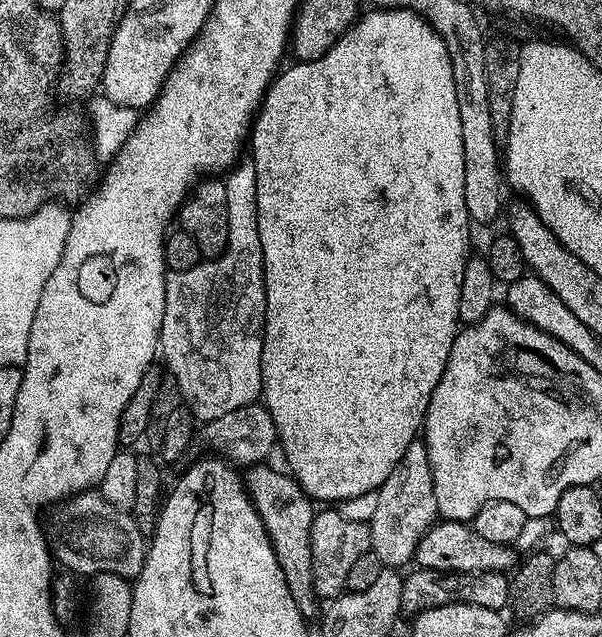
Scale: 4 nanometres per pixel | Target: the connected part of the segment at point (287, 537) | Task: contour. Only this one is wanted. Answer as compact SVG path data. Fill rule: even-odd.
M260 463L246 470L247 491L251 495L251 502L255 505L256 511L259 512L263 526L267 528L271 545L281 563L281 571L285 571L285 583L289 583L289 595L293 595L293 603L297 603L304 619L312 619L311 617L315 616L318 618L321 605L315 595L311 546L311 528L317 509L312 498L307 496L290 472L282 468L270 469L269 466L270 464Z

